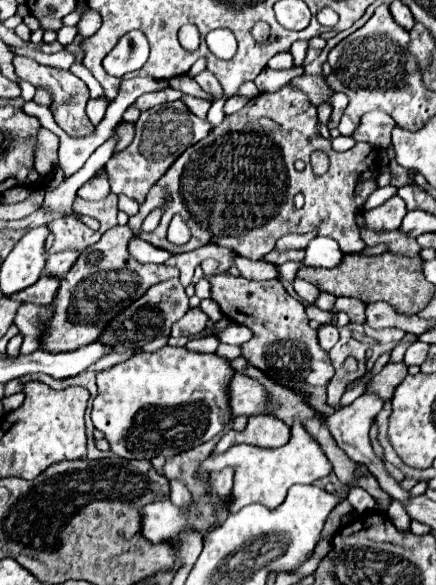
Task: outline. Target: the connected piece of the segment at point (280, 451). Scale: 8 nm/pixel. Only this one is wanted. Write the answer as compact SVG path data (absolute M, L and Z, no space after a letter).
M292 424L290 440L274 450L260 448L260 446L250 446L250 444L238 444L228 448L224 454L210 454L202 462L202 474L210 470L222 470L226 466L234 466L234 490L228 502L230 512L238 512L240 508L248 504L264 504L268 508L276 508L282 504L286 490L292 484L312 484L318 478L324 478L332 472L330 460L324 456L320 444L302 428L302 424Z

